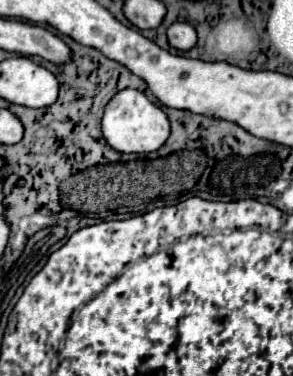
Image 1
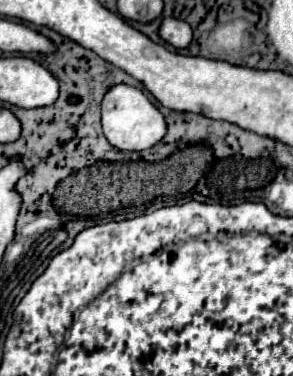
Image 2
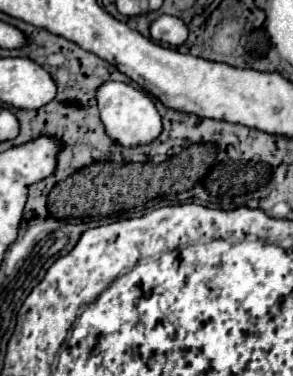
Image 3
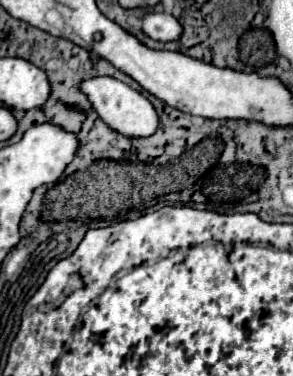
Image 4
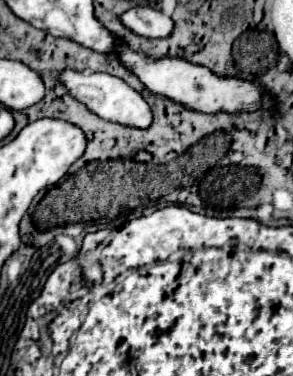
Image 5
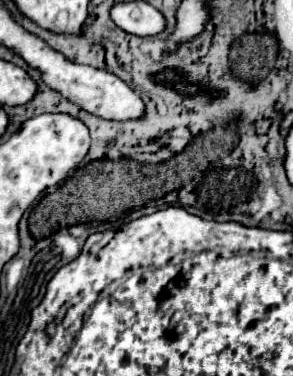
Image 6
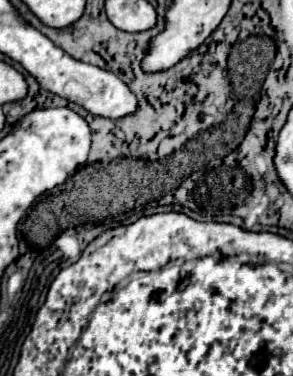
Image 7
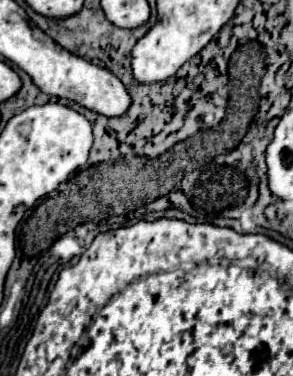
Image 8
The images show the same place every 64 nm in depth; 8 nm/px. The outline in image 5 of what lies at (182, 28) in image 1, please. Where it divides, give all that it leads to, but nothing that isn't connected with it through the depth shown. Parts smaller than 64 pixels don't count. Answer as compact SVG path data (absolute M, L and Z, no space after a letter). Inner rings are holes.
M138 6L120 16L124 26L128 26L132 32L146 36L146 38L168 38L174 32L174 22L170 16L164 16L162 12L150 8L150 6Z

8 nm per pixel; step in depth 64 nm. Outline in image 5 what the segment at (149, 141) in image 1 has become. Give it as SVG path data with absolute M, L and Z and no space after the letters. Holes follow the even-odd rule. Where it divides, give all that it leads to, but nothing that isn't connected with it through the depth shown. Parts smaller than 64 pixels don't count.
M74 70L60 72L60 80L68 86L70 94L76 100L86 104L100 118L104 118L108 122L122 124L122 126L130 126L130 128L140 128L140 130L150 128L150 124L152 124L152 110L150 110L148 102L136 90L132 90L124 80L120 80L116 76L110 76L110 74L104 74L104 72L84 74L84 72L74 72Z

